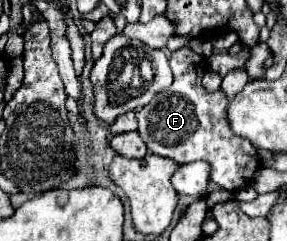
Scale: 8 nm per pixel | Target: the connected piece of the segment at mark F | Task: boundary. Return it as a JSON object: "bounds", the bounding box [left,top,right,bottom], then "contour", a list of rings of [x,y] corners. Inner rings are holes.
{"bounds":[136,47,260,191],"contour":[[[184,47],[172,53],[170,67],[174,73],[174,83],[168,91],[158,93],[146,107],[136,111],[138,133],[146,147],[154,155],[170,157],[176,163],[194,163],[198,159],[208,161],[212,167],[212,181],[226,191],[238,191],[248,185],[254,173],[260,169],[258,151],[252,143],[238,137],[230,129],[228,121],[228,101],[222,91],[204,91],[200,79],[206,71],[206,61],[202,55]]]}

